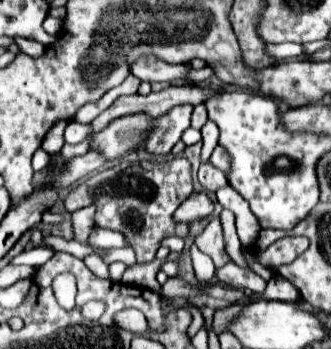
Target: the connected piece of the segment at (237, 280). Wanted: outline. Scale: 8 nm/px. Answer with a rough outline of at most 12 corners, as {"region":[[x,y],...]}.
{"region":[[233,261],[215,275],[225,287],[261,293],[267,281]]}

